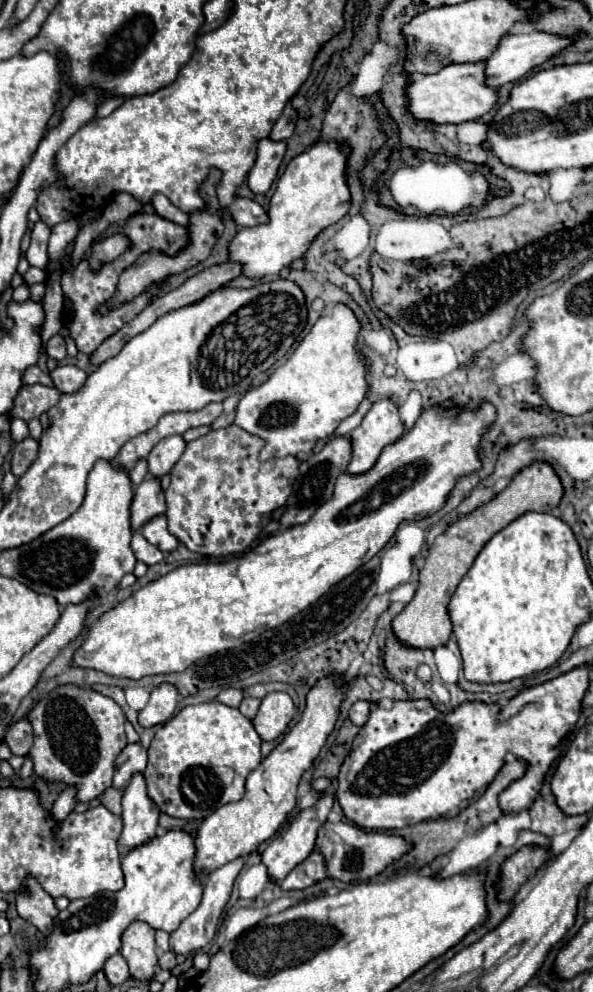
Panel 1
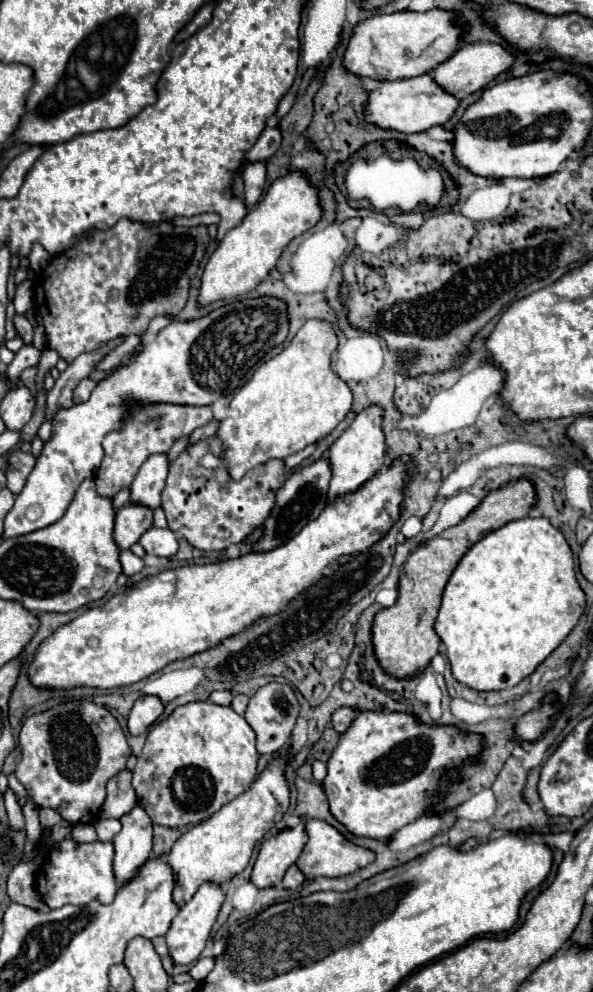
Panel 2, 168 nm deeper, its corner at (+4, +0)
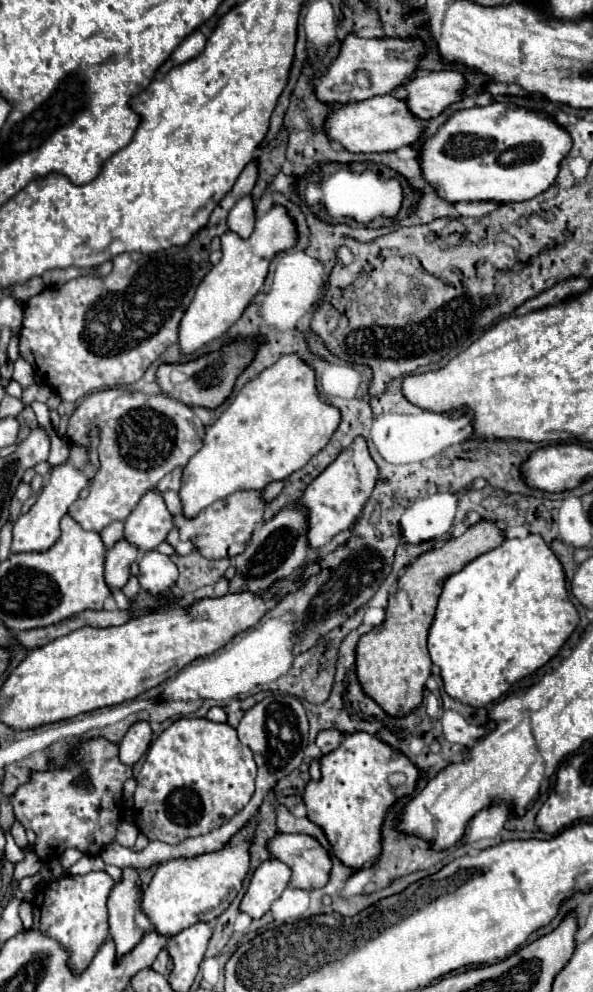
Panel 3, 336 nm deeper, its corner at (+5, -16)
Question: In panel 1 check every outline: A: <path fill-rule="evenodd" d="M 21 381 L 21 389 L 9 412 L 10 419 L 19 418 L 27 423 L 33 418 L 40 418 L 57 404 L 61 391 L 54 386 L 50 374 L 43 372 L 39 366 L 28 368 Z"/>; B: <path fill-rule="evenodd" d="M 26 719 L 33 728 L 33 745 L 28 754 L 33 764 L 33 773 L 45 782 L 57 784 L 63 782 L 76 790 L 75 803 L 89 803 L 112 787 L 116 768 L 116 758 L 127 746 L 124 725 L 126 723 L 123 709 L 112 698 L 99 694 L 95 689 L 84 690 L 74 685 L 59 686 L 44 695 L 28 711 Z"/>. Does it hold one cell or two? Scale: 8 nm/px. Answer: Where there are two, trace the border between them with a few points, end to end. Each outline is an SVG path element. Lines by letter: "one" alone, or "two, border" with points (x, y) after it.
A: two, border (22, 385), (40, 382), (54, 387)
B: one

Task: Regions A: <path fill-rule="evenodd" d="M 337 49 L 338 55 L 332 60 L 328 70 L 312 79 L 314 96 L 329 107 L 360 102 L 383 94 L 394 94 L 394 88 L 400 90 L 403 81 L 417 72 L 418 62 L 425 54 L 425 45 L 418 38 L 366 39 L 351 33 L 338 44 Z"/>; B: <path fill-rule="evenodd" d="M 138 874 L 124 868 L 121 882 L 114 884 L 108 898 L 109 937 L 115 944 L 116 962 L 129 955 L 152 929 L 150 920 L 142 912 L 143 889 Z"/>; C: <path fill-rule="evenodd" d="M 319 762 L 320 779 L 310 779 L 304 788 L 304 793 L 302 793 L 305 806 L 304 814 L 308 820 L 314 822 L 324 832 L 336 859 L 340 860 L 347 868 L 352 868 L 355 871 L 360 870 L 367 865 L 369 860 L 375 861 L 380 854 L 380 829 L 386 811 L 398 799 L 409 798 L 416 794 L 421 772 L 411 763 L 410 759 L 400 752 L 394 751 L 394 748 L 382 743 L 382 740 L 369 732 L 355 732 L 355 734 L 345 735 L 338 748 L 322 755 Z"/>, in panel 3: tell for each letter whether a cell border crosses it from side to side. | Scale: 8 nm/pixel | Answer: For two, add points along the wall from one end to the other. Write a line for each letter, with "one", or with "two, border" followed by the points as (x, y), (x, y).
A: one
B: one
C: one

